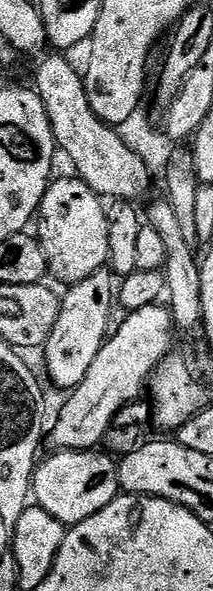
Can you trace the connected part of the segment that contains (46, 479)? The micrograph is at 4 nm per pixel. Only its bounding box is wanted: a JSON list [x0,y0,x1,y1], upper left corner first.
[32,449,118,525]

